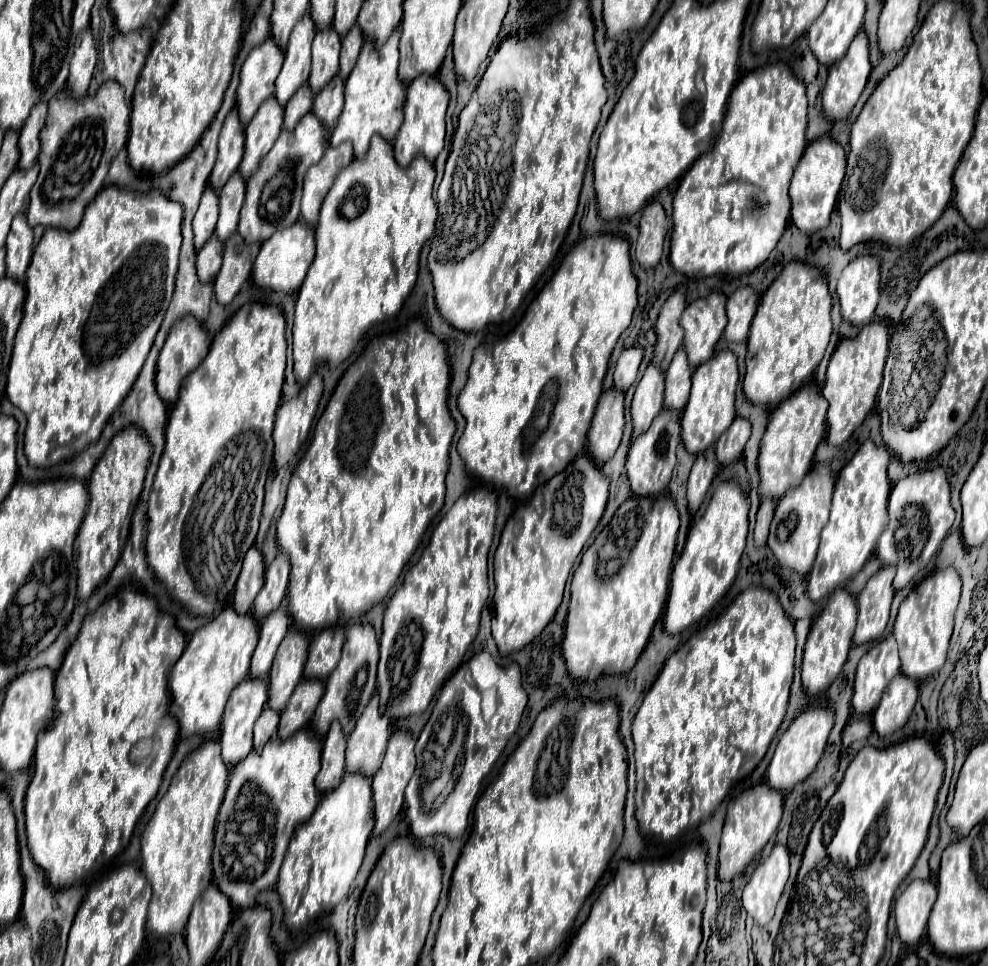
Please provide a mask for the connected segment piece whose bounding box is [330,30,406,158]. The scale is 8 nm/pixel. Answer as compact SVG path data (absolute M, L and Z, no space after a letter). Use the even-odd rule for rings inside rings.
M394 30L386 44L376 48L370 40L362 46L358 56L358 64L354 72L350 72L344 90L344 110L332 130L330 146L340 146L342 142L350 140L354 144L354 156L362 158L368 152L370 138L380 134L384 140L394 140L402 120L404 120L404 102L406 90L404 84L398 80L398 40L400 30Z

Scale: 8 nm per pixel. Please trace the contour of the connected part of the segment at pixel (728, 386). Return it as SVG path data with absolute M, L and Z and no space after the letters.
M720 350L708 362L700 364L692 374L690 400L682 412L682 442L690 454L706 450L718 440L718 436L732 424L736 418L734 410L734 392L738 386L738 368L736 356L730 350Z

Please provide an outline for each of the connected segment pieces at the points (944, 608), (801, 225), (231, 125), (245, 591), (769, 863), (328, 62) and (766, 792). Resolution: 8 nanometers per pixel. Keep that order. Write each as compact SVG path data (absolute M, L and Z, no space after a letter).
M954 568L936 570L928 576L908 598L900 604L898 618L894 622L894 638L900 650L902 674L910 676L912 680L924 680L930 674L938 672L946 662L948 642L954 628L954 616L960 600L960 576Z
M820 136L812 144L808 144L800 164L794 170L790 184L790 200L792 200L792 222L804 234L812 234L822 230L830 222L830 214L834 210L840 184L846 170L846 152L840 144L836 144L830 136Z
M234 108L226 116L218 138L218 160L214 172L210 174L210 186L214 190L220 190L222 184L226 184L230 172L238 170L242 154L244 154L244 126L240 122L238 110Z
M252 546L244 558L244 564L236 582L234 608L238 612L250 612L262 584L264 584L264 560L262 560L262 554Z
M776 844L772 854L754 870L750 882L742 892L742 906L750 918L766 926L776 910L782 890L790 874L790 852L786 846Z
M334 26L318 30L312 42L312 72L308 78L308 84L314 94L318 94L338 72L338 54L340 36L338 32L334 32Z
M756 784L728 802L726 820L720 838L720 864L718 864L720 880L732 880L734 876L742 874L744 868L754 860L754 856L762 852L768 838L778 828L782 816L782 800L784 800L782 792L770 788L768 784Z

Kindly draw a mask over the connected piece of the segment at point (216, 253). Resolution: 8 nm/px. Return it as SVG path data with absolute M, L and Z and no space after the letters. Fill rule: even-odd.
M210 236L208 242L198 250L196 260L198 278L202 282L210 282L218 274L220 266L222 266L222 242L218 240L218 236Z

